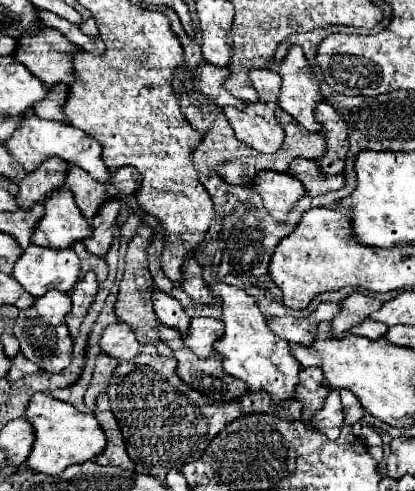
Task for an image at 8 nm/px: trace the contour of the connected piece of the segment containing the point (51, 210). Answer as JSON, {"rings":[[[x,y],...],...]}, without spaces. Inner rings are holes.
{"rings":[[[53,193],[45,201],[45,215],[33,233],[33,243],[49,249],[69,249],[77,241],[93,235],[89,221],[77,209],[73,193]]]}

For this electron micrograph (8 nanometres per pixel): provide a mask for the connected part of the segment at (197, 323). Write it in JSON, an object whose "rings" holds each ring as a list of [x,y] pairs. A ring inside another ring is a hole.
{"rings":[[[195,317],[191,319],[191,327],[189,333],[183,335],[185,345],[189,345],[197,355],[201,357],[211,357],[217,355],[217,351],[213,349],[215,341],[221,339],[223,335],[223,321],[219,319],[211,319],[211,317]]]}

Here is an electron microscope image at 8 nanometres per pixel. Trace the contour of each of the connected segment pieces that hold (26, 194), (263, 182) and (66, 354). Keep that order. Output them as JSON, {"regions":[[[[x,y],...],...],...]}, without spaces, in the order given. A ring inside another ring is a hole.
{"regions":[[[[45,161],[37,173],[25,175],[25,181],[19,185],[17,203],[23,209],[31,209],[35,203],[43,203],[53,191],[61,189],[65,185],[67,177],[67,165],[63,161]]],[[[281,171],[261,173],[261,177],[257,177],[257,185],[251,185],[249,189],[261,193],[265,209],[269,209],[269,213],[279,223],[287,223],[293,205],[305,195],[303,183],[293,175]]],[[[51,289],[45,293],[45,297],[35,299],[35,305],[31,309],[25,309],[19,313],[15,321],[15,335],[21,341],[21,353],[39,365],[39,369],[47,373],[61,373],[71,365],[73,357],[73,341],[69,335],[69,329],[65,325],[65,315],[71,311],[71,299],[65,293],[57,293]]]]}

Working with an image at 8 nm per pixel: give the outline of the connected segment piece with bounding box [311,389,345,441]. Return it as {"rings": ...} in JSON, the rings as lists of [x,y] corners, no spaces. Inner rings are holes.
{"rings":[[[331,391],[329,397],[325,399],[323,409],[311,419],[311,427],[315,427],[319,433],[327,435],[331,441],[339,437],[341,433],[341,425],[343,425],[345,413],[343,413],[343,405],[341,405],[341,397],[339,391]]]}

